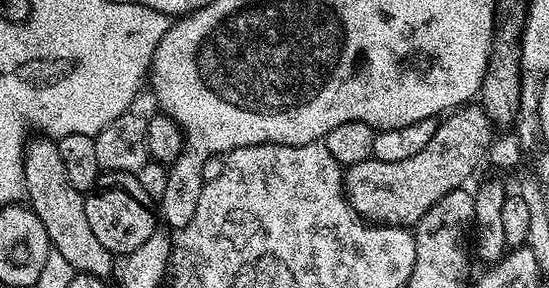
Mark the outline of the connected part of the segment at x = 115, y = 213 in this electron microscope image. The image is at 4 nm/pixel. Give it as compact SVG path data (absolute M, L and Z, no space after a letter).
M102 172L97 186L84 194L84 199L87 223L91 223L95 239L99 239L99 243L103 243L103 247L114 255L128 255L135 251L135 247L143 247L143 243L147 243L147 239L158 232L159 217L151 195L147 195L146 189L132 172Z

